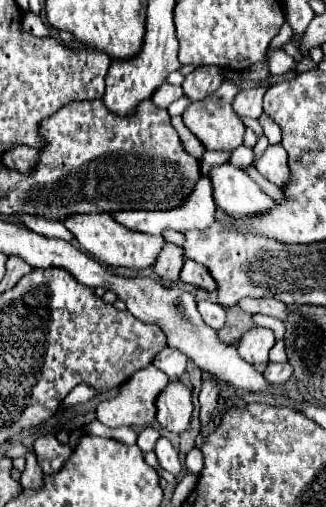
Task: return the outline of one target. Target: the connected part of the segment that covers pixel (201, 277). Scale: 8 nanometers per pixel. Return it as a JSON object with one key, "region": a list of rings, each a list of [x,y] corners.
{"region":[[[185,259],[183,271],[181,271],[181,281],[187,283],[187,285],[195,285],[195,287],[207,289],[207,291],[215,291],[217,289],[217,283],[209,275],[209,271],[203,265],[197,265],[195,261],[189,261],[189,259]]]}

